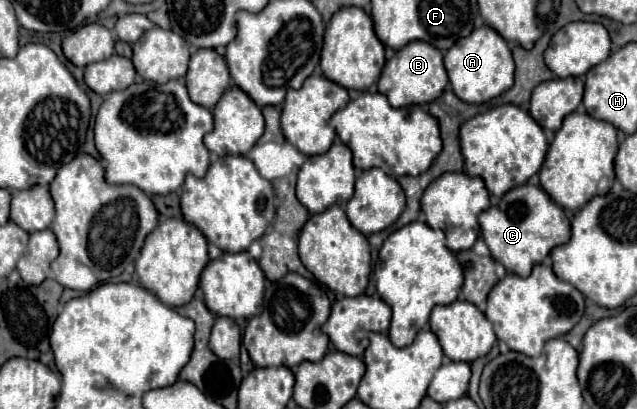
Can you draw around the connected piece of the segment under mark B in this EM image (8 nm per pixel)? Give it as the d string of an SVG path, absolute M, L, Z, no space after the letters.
M413 41L399 49L385 65L379 79L379 93L383 93L391 107L407 107L407 105L427 105L441 97L447 85L447 73L443 67L443 57L439 49L429 43Z

